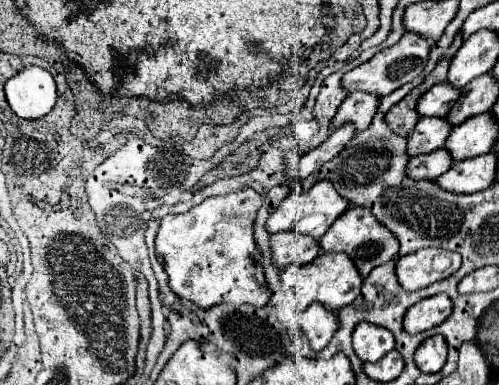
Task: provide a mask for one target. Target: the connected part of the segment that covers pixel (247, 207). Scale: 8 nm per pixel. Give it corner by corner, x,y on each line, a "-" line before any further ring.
241,189
219,197
209,197
181,215
161,219
155,251
165,263
171,291
201,309
219,303
251,303
263,307
269,301
263,269
253,257
259,257
253,241
253,219
263,203
263,195
253,189

